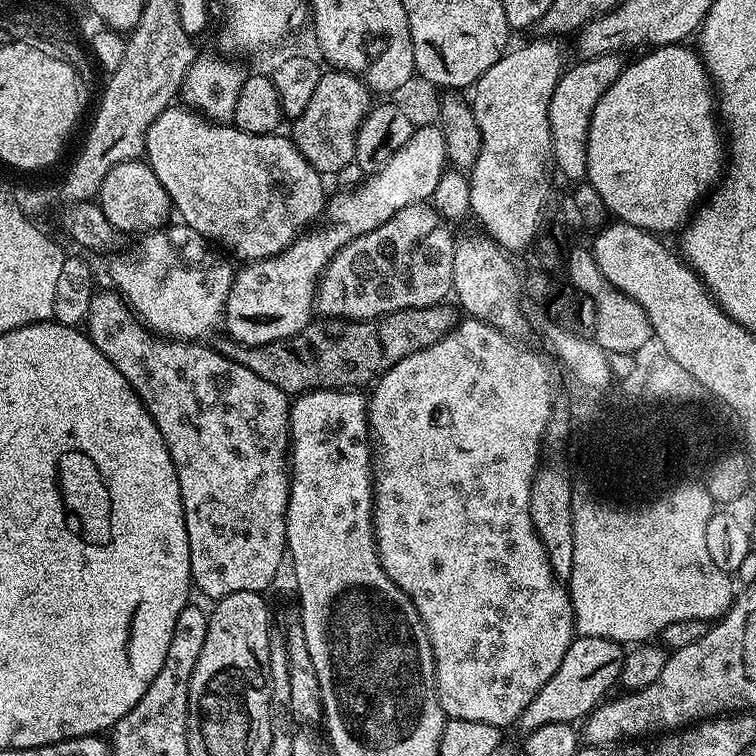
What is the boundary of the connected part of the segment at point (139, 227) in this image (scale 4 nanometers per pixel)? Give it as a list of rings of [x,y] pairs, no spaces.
[[[143,159],[114,166],[114,170],[110,170],[102,182],[98,203],[102,214],[106,214],[108,221],[122,234],[154,232],[157,228],[165,227],[174,212],[170,194],[166,194],[166,186],[158,182],[158,174],[154,174],[152,167]]]

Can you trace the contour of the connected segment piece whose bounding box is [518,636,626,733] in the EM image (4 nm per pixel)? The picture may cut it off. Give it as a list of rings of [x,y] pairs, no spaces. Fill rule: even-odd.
[[[576,636],[562,658],[562,666],[554,670],[554,678],[550,678],[550,682],[534,694],[534,702],[530,702],[530,706],[526,706],[520,715],[519,727],[524,727],[523,731],[529,733],[550,722],[572,724],[583,721],[609,695],[607,692],[617,687],[625,653],[625,649],[615,640]]]

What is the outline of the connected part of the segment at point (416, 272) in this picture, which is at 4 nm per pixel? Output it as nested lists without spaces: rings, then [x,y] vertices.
[[[431,203],[407,204],[402,210],[398,210],[398,214],[394,214],[394,218],[390,218],[386,222],[382,222],[382,226],[378,226],[374,230],[370,230],[366,235],[354,238],[347,244],[341,252],[336,253],[330,263],[324,267],[324,272],[320,276],[320,283],[316,286],[316,299],[314,308],[321,317],[335,318],[338,320],[376,320],[380,316],[388,316],[391,312],[398,310],[406,310],[407,308],[425,308],[426,306],[434,306],[449,299],[452,292],[452,271],[454,270],[454,236],[451,236],[442,223],[442,216],[439,211],[432,209]]]

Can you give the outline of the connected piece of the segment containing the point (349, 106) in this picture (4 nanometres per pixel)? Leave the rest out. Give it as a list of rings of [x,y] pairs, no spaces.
[[[329,69],[323,71],[310,103],[303,114],[293,119],[290,138],[316,172],[334,176],[356,157],[356,136],[361,122],[372,109],[371,89],[348,72]]]

